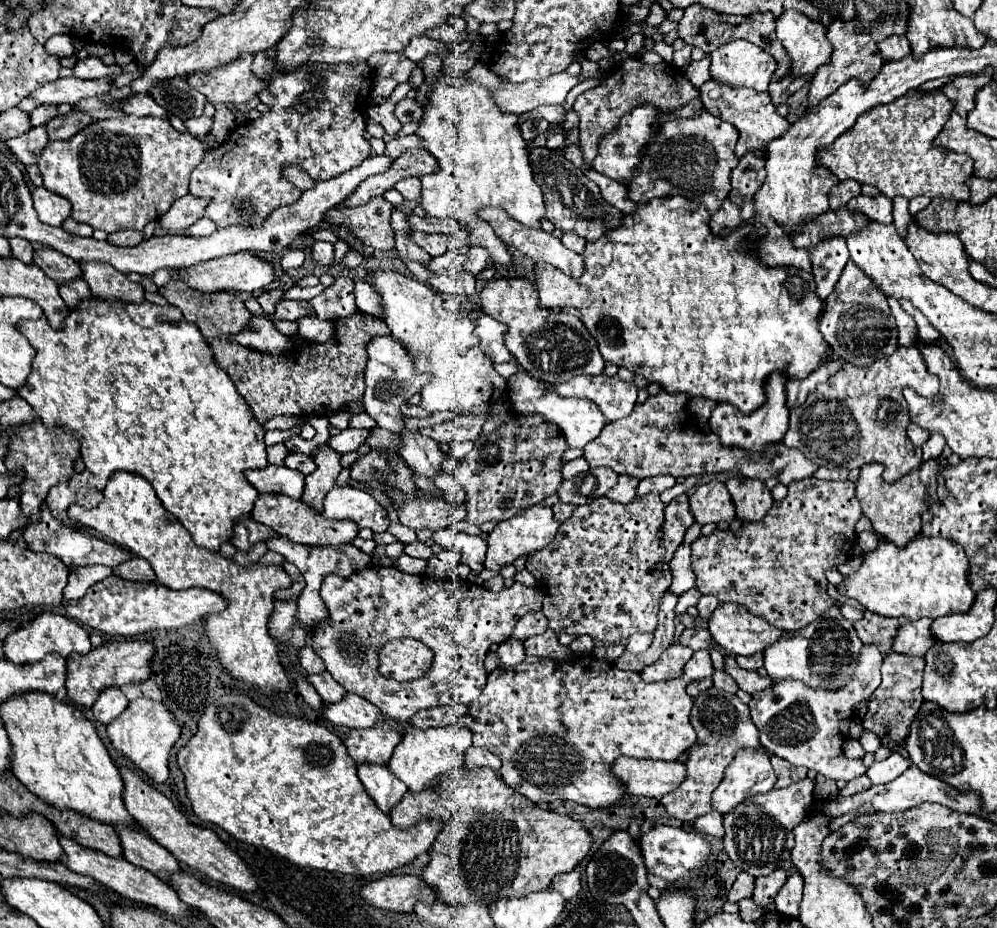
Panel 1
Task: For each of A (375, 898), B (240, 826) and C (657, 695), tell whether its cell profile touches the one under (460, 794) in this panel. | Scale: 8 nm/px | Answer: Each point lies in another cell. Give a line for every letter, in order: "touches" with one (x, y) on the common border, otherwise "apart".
A: touches (429, 888)
B: touches (418, 823)
C: touches (518, 791)

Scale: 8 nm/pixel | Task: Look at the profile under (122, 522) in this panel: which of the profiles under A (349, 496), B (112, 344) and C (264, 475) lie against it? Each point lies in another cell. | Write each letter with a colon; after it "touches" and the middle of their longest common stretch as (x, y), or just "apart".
A: apart
B: touches (163, 507)
C: apart

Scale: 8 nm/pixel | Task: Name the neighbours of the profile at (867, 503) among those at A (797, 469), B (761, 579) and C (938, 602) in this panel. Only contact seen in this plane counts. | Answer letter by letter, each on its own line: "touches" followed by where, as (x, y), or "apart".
A: apart
B: touches (858, 499)
C: touches (896, 545)

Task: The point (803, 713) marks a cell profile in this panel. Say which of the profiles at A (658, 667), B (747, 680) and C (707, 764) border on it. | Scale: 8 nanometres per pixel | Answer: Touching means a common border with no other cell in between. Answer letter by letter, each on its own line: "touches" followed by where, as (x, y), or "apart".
A: apart
B: touches (763, 689)
C: touches (755, 725)

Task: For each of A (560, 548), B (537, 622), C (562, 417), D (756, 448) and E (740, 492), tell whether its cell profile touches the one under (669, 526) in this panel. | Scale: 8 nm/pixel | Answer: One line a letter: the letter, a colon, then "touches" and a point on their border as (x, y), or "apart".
A: touches (660, 537)
B: apart
C: apart
D: apart
E: apart

